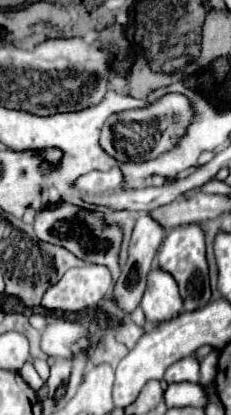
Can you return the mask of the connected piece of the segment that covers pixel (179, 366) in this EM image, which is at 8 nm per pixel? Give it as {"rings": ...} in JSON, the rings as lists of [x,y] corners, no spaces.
{"rings":[[[187,356],[173,366],[167,368],[165,372],[165,382],[193,382],[199,384],[199,362],[193,356]]]}

